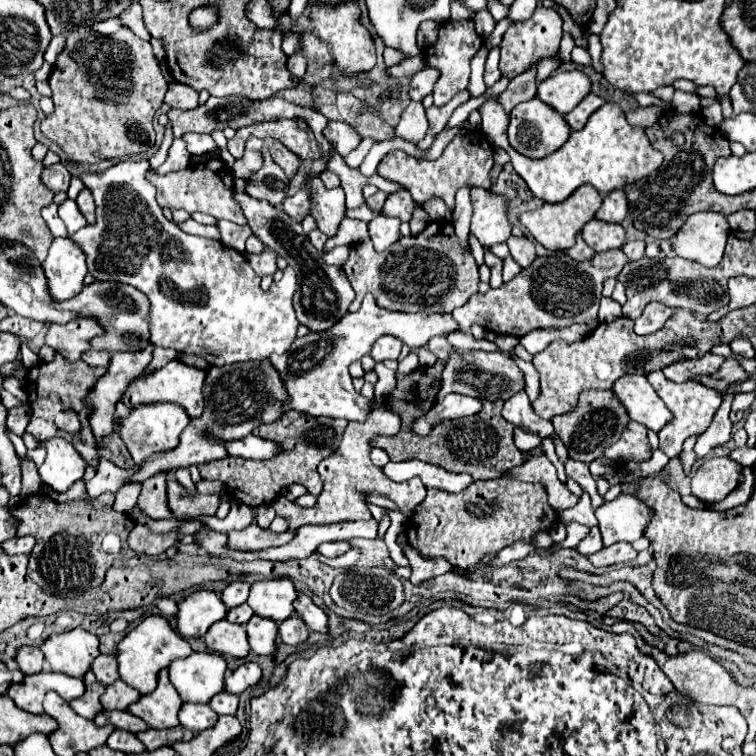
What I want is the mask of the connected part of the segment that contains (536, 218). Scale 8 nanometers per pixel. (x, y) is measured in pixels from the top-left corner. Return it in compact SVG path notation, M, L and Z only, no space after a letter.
M581 186L565 202L543 204L539 210L523 212L519 216L519 220L529 228L529 232L535 236L535 240L541 242L547 250L561 252L561 250L567 250L567 248L571 248L575 244L575 236L581 232L581 228L589 220L595 218L595 212L601 206L601 202L603 202L603 198L601 198L601 194L593 186Z

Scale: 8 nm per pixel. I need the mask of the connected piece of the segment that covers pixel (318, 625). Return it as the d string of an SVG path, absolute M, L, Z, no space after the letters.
M299 592L297 596L297 604L295 612L301 616L301 620L307 624L307 628L315 630L315 632L327 632L327 614L303 592Z

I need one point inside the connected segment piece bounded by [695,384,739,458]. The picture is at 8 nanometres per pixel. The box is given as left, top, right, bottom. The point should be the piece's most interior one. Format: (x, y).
(719, 431)

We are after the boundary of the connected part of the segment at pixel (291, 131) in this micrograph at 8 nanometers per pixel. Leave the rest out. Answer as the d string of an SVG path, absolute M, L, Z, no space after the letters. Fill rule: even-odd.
M277 120L277 122L265 122L265 124L253 124L253 126L239 128L237 136L229 140L229 146L227 146L229 152L235 158L241 158L244 154L245 142L251 136L275 138L303 160L321 158L321 148L317 146L317 140L313 132L307 128L305 120Z

